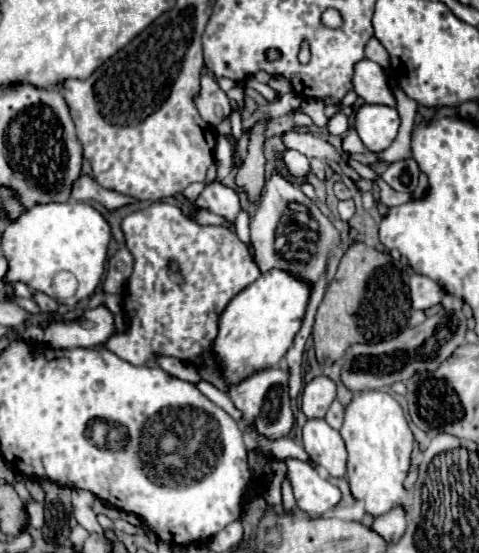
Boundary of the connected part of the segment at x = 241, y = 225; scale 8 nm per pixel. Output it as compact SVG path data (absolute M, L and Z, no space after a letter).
M240 211L240 215L236 217L236 221L234 221L234 225L236 225L236 237L242 241L242 243L250 243L250 237L246 235L246 219L248 219L248 215L244 213L244 211Z

